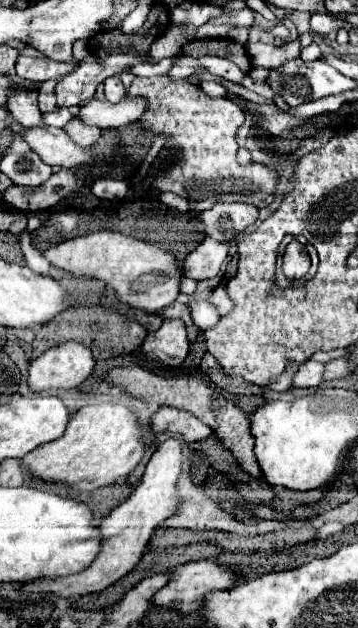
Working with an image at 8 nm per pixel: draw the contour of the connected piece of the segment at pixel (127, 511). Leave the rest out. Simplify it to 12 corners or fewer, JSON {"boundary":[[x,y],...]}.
{"boundary":[[181,439],[159,445],[141,483],[99,525],[81,573],[27,583],[65,599],[107,589],[179,509]]}

